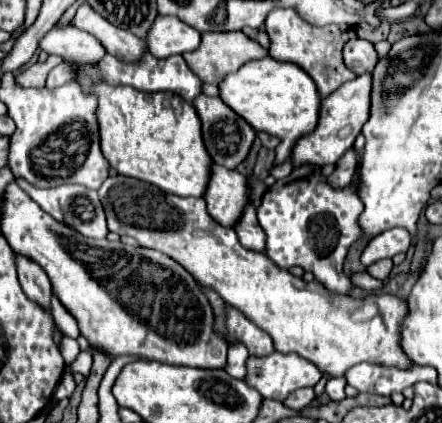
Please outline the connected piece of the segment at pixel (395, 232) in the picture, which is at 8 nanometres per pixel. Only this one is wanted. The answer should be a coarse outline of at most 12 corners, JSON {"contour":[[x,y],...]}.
{"contour":[[390,228],[366,244],[360,262],[405,253],[411,241],[406,228]]}

